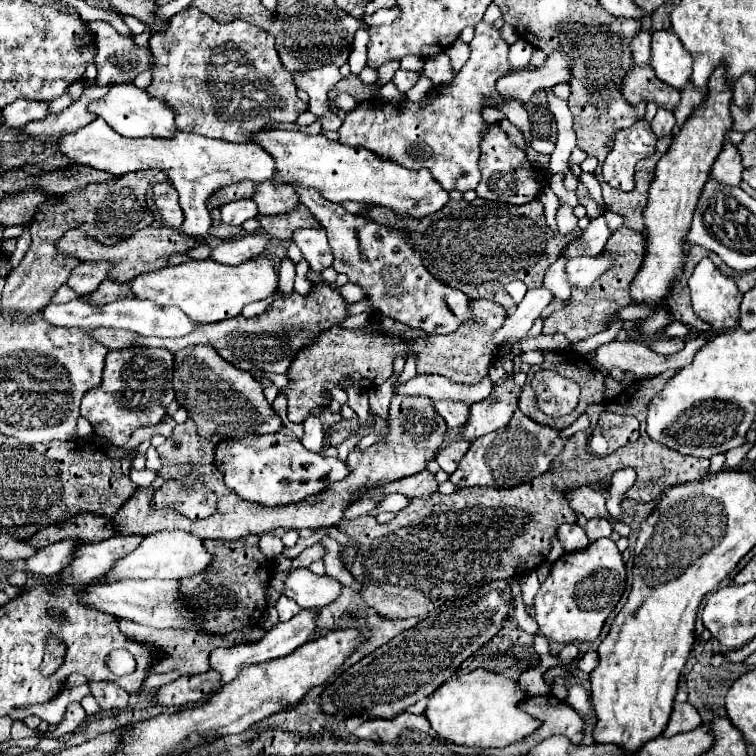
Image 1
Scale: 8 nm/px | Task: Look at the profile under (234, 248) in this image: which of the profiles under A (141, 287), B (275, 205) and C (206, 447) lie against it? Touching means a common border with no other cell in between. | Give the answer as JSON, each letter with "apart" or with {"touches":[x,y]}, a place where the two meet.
{"A":{"touches":[233,265]},"B":"apart","C":"apart"}

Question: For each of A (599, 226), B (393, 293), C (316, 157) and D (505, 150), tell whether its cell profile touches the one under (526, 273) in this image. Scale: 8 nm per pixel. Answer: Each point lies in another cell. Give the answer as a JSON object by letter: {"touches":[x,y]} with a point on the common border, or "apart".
{"A":{"touches":[568,244]},"B":{"touches":[419,252]},"C":{"touches":[408,216]},"D":{"touches":[504,202]}}

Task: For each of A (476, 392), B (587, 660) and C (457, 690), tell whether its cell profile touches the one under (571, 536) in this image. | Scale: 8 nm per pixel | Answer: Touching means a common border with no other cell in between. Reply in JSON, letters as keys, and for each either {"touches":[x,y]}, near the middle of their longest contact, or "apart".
{"A":"apart","B":"apart","C":"apart"}

